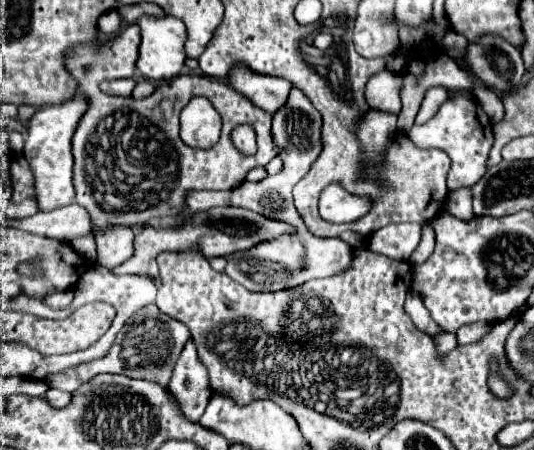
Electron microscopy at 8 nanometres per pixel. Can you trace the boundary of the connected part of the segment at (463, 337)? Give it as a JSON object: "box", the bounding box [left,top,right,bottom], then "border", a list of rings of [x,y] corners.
{"box":[457,321,495,345],"border":[[[477,321],[477,323],[463,325],[457,331],[457,343],[459,345],[471,345],[471,341],[479,341],[479,337],[485,337],[485,333],[489,333],[489,329],[493,325],[495,325],[495,321]]]}

